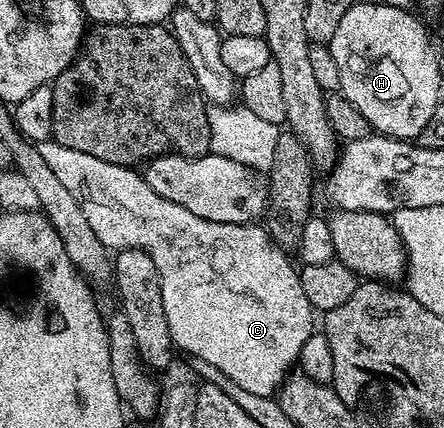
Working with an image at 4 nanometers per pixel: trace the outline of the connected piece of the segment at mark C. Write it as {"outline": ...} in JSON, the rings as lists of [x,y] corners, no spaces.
{"outline":[[[53,138],[35,144],[35,147],[38,153],[42,155],[42,161],[46,161],[46,165],[50,165],[54,177],[58,177],[58,181],[62,181],[66,193],[71,193],[78,201],[82,213],[86,213],[86,221],[89,223],[90,229],[94,229],[94,234],[98,237],[98,241],[102,241],[104,247],[116,251],[139,249],[148,254],[154,261],[162,285],[162,309],[166,309],[166,325],[170,325],[170,337],[173,344],[179,350],[181,347],[188,354],[188,357],[210,361],[210,365],[222,369],[222,373],[226,373],[226,377],[230,377],[230,381],[234,381],[234,385],[242,385],[242,389],[247,389],[250,393],[258,393],[258,397],[275,396],[289,368],[299,360],[302,345],[306,345],[308,335],[314,331],[314,326],[312,326],[314,312],[310,301],[306,301],[306,292],[302,290],[302,281],[297,264],[295,262],[292,264],[288,260],[288,255],[284,252],[287,250],[277,243],[265,228],[263,231],[260,225],[256,223],[206,221],[206,217],[198,217],[198,213],[190,213],[190,209],[186,209],[174,201],[166,201],[162,197],[158,197],[158,193],[154,193],[154,189],[150,189],[150,185],[144,180],[143,174],[135,166],[102,161],[102,157],[90,157],[90,153],[82,153],[78,149],[66,149],[66,145],[58,145]]]}

